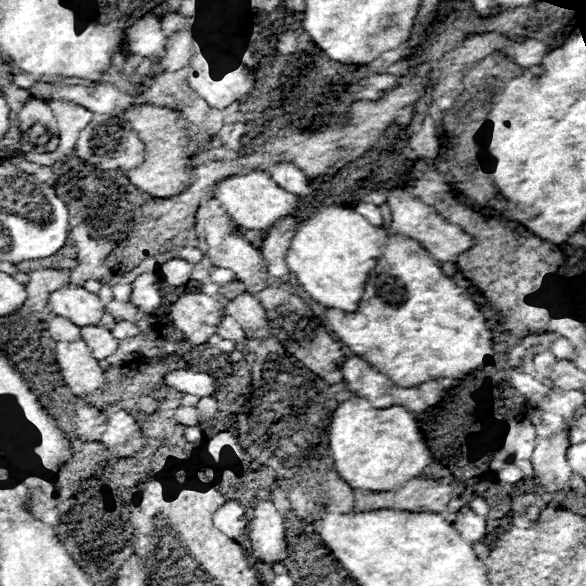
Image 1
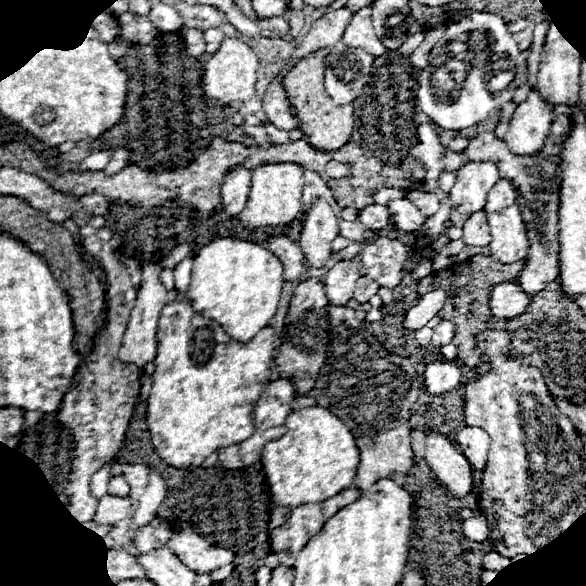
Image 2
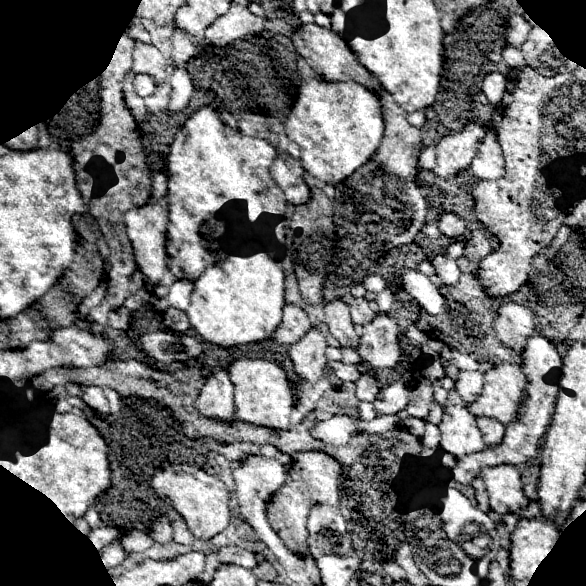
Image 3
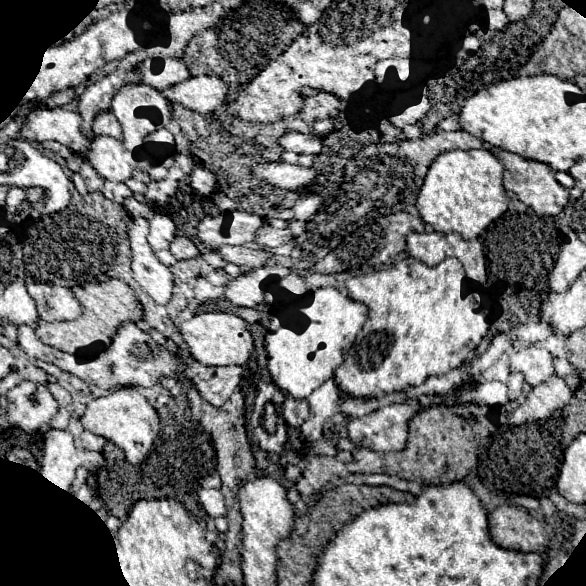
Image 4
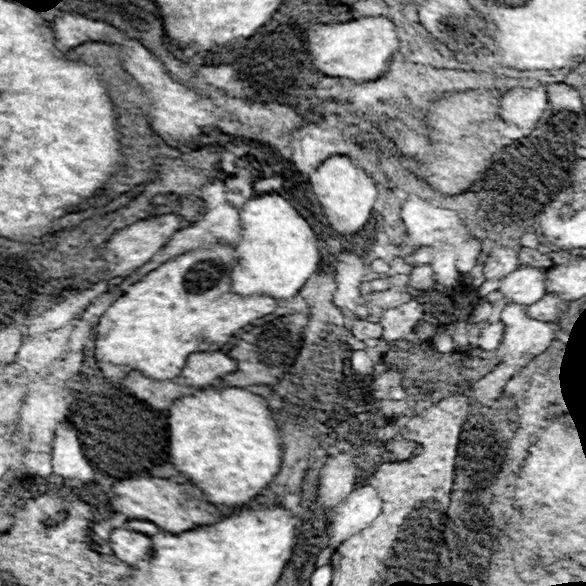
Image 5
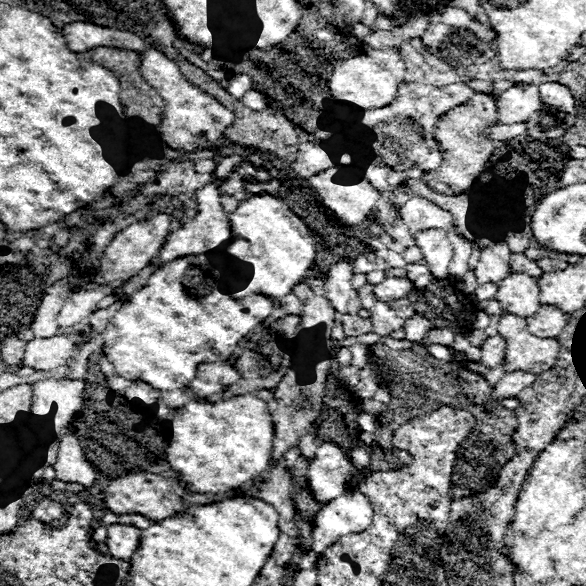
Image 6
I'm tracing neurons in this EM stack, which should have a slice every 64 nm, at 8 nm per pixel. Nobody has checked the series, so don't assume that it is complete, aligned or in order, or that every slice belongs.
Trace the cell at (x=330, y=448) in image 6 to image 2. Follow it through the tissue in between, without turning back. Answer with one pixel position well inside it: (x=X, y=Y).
(x=447, y=461)

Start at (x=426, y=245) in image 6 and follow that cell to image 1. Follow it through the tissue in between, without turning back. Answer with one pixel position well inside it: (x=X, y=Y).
(x=144, y=295)

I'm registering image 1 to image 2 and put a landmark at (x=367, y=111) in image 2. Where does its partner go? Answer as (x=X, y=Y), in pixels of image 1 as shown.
(x=113, y=185)

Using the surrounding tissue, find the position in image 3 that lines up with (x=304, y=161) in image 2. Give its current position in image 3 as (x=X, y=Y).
(x=287, y=431)

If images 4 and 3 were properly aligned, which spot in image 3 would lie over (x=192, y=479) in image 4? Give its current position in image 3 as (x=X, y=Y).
(x=125, y=426)

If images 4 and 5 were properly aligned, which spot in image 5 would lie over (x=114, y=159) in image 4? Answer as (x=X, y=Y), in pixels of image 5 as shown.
(x=518, y=290)

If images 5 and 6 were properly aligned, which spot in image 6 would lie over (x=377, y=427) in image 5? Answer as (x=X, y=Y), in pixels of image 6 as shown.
(x=364, y=431)

